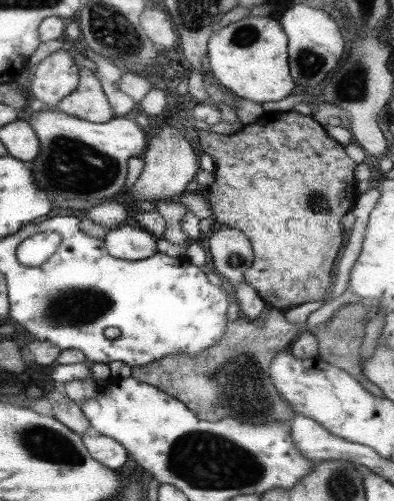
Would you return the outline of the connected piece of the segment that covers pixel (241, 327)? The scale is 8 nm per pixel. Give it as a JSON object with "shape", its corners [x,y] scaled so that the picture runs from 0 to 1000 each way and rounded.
{"shape":[[[685,619],[675,625],[678,635],[668,639],[670,651],[657,653],[650,645],[640,647],[629,635],[607,629],[602,637],[569,649],[569,669],[558,673],[553,685],[543,685],[505,707],[485,713],[467,709],[416,711],[401,721],[335,733],[330,752],[447,792],[447,798],[457,798],[508,838],[548,842],[558,834],[589,830],[594,838],[609,838],[624,846],[675,846],[675,842],[716,842],[716,838],[736,842],[744,818],[726,800],[711,796],[708,784],[685,758],[680,737],[690,715],[706,703],[726,699],[751,677],[751,671],[764,667],[761,653],[756,647],[741,647],[716,635],[716,629],[706,627],[701,619]]]}

